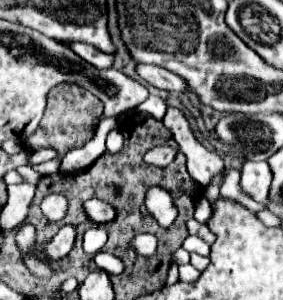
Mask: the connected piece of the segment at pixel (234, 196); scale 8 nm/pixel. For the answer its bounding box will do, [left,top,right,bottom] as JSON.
[220,169,264,211]

